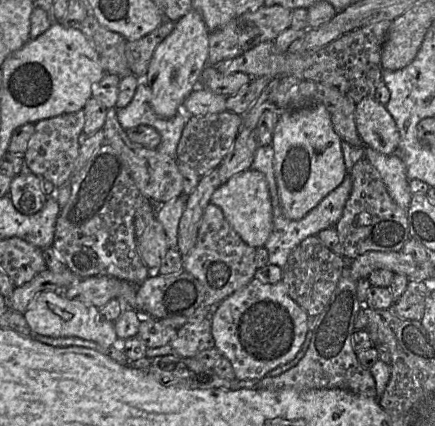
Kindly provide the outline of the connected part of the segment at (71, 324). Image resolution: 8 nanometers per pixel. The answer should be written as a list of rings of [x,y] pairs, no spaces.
[[[44,291],[37,294],[23,313],[32,332],[48,337],[78,337],[99,344],[104,348],[118,345],[114,322],[104,319],[99,308],[81,301],[70,300],[62,293]]]

